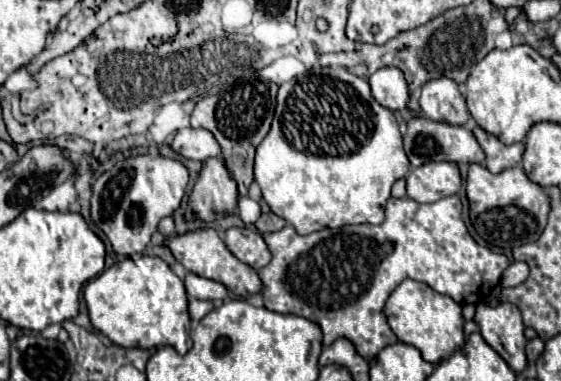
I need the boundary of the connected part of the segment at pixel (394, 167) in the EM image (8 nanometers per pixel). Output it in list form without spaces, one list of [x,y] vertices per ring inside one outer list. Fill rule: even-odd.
[[[315,67],[303,75],[293,77],[291,81],[283,83],[279,87],[279,95],[277,95],[277,109],[275,109],[275,119],[271,125],[271,131],[267,133],[267,137],[261,141],[261,145],[257,147],[257,155],[255,155],[255,181],[261,187],[263,199],[267,201],[267,205],[271,207],[271,211],[279,217],[283,217],[289,225],[295,227],[295,231],[299,235],[309,235],[313,231],[319,229],[335,229],[335,227],[345,227],[345,225],[359,225],[359,223],[369,223],[375,215],[375,211],[385,209],[385,203],[391,197],[391,187],[397,179],[405,177],[409,173],[409,159],[403,151],[403,139],[399,133],[399,125],[395,121],[395,115],[389,109],[383,109],[371,95],[369,83],[363,77],[357,77],[355,73],[351,73],[345,67]]]

